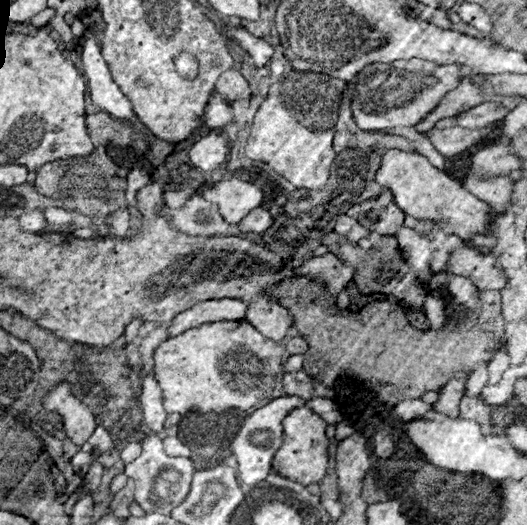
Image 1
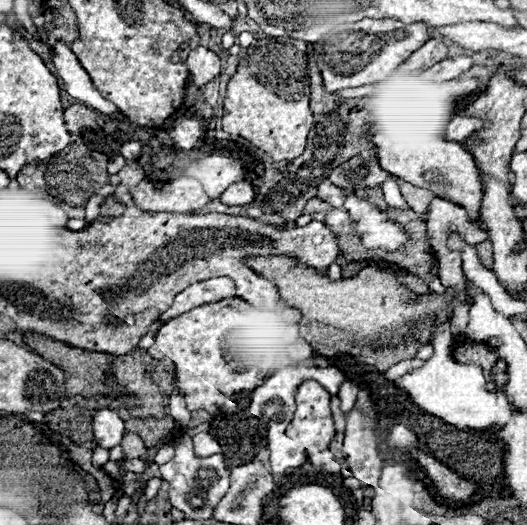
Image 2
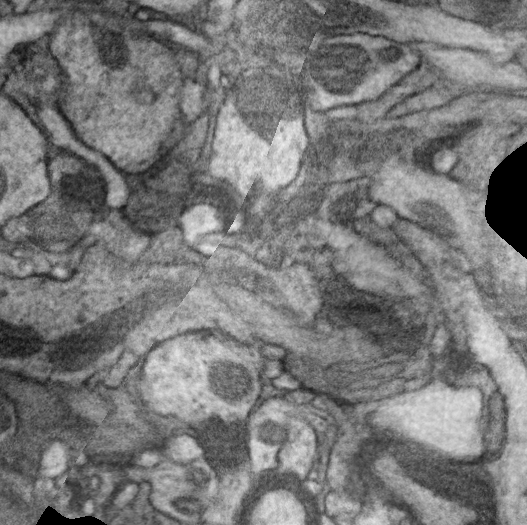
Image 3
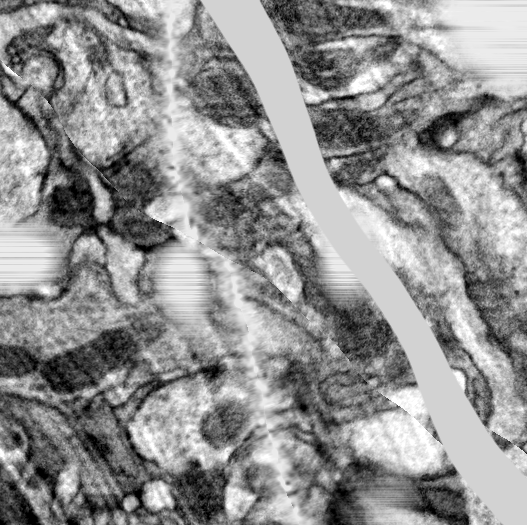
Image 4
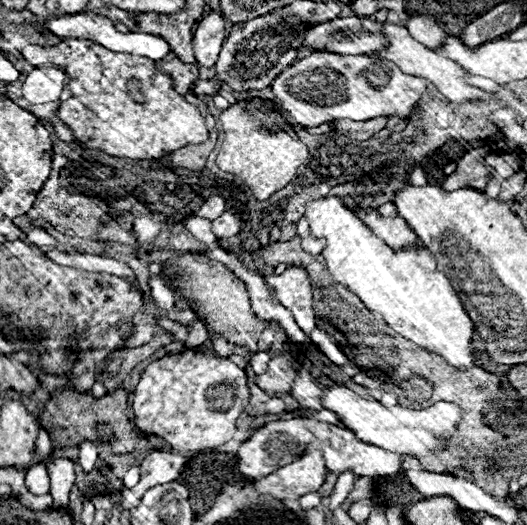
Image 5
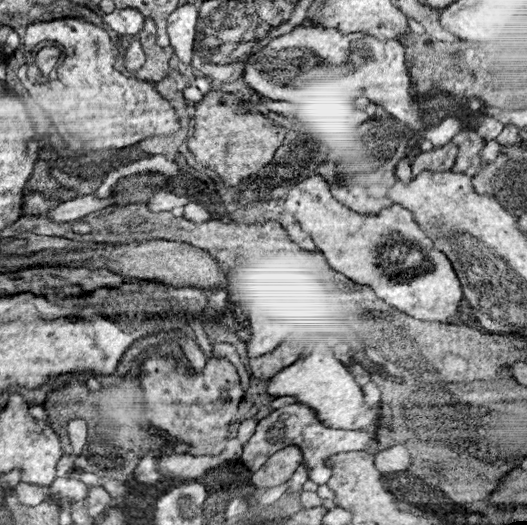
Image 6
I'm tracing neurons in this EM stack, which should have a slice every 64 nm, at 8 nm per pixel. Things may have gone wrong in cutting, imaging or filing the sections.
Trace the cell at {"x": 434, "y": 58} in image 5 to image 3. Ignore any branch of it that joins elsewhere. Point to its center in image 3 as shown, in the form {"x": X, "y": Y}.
{"x": 465, "y": 68}

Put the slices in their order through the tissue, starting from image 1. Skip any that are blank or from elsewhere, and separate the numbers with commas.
1, 2, 3, 4, 5, 6

